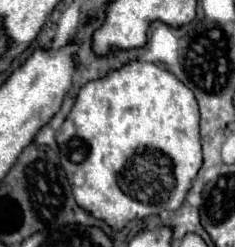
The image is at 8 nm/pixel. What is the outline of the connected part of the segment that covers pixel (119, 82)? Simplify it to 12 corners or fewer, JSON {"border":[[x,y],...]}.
{"border":[[156,63],[86,83],[56,135],[76,203],[122,231],[202,165]]}

